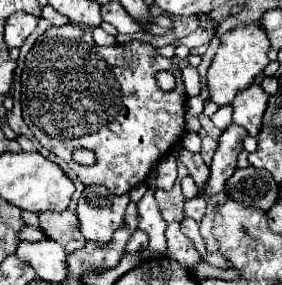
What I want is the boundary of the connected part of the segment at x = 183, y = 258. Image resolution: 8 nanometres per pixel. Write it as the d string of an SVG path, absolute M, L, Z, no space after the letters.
M169 223L165 229L165 237L167 237L167 257L179 261L187 269L193 269L197 263L203 263L193 243L181 233L179 223Z

